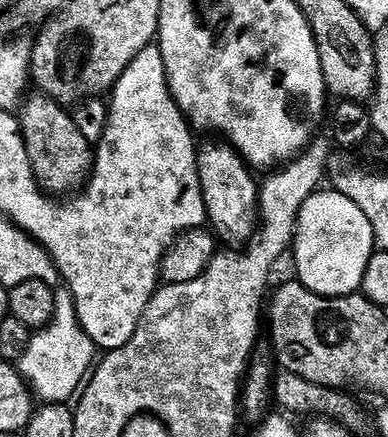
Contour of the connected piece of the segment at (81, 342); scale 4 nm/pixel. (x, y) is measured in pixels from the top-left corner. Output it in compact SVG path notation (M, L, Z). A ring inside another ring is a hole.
M68 289L57 290L54 294L56 301L56 310L54 311L54 319L48 326L37 330L30 339L28 350L20 361L20 370L23 378L31 385L31 388L37 393L37 396L43 402L69 402L70 397L79 392L83 383L87 380L92 366L95 364L96 348L94 342L88 337L86 331L79 325L78 314L75 311L74 297Z

